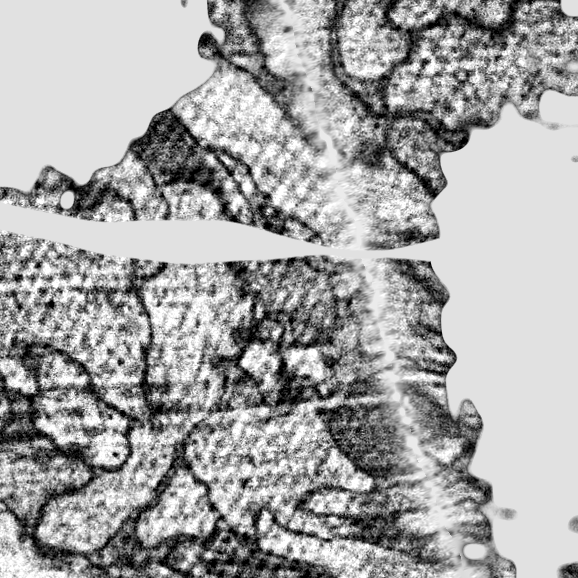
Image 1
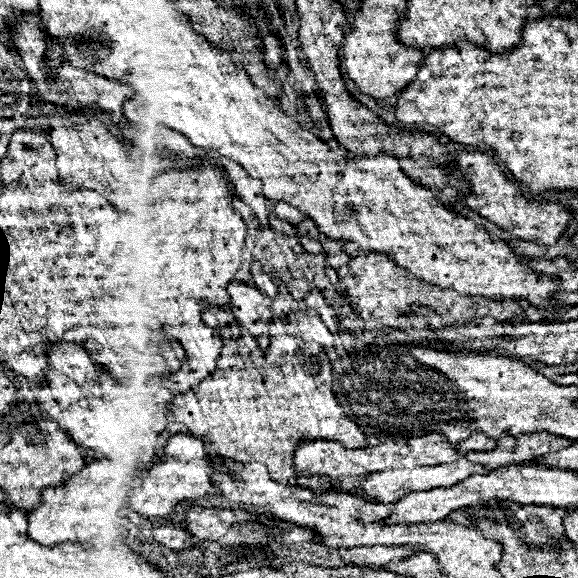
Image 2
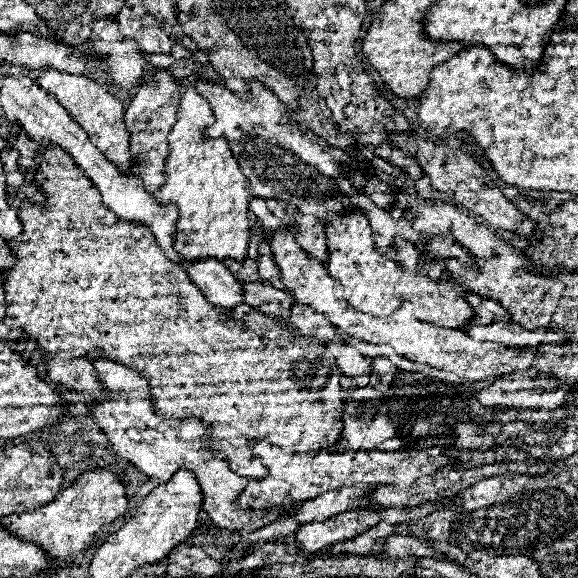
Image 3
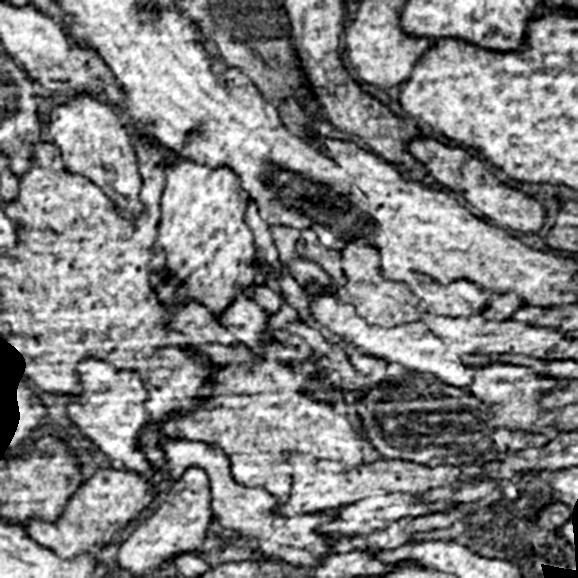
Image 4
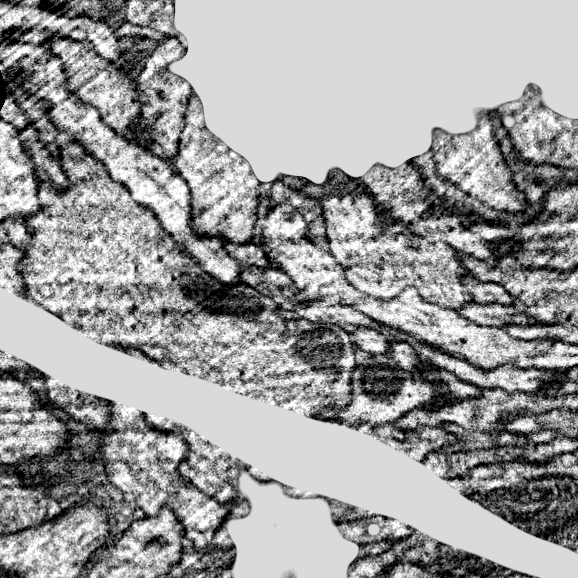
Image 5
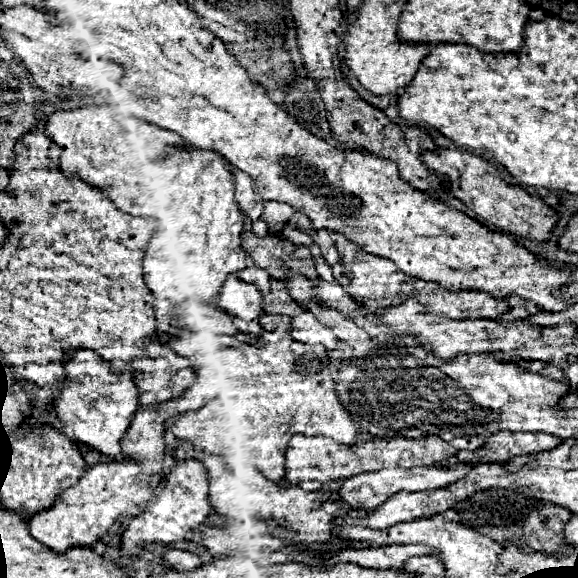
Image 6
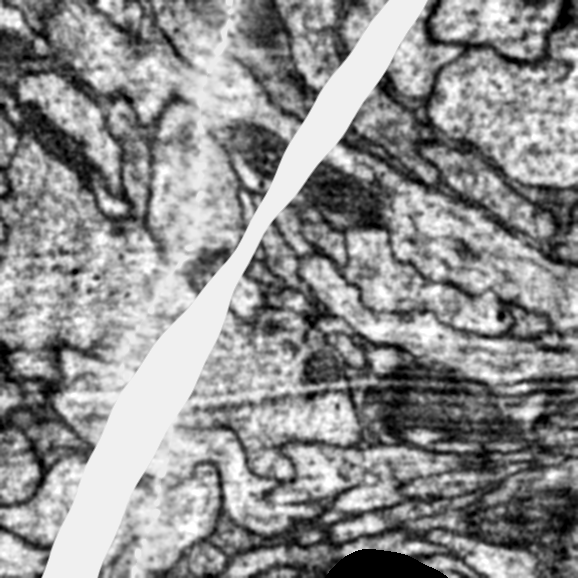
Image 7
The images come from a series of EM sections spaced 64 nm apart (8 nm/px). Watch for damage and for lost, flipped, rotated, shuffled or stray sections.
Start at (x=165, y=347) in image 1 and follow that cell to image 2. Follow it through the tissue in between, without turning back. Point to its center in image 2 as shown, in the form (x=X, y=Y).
(x=195, y=249)

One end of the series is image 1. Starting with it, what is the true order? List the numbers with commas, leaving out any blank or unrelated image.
1, 2, 6, 4, 7, 3, 5

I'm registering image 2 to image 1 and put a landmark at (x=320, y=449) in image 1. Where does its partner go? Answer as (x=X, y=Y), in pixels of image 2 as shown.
(x=318, y=408)

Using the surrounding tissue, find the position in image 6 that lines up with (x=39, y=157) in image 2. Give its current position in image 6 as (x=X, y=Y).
(x=43, y=157)

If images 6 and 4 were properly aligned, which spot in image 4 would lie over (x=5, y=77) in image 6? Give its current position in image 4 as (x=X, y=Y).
(x=9, y=81)

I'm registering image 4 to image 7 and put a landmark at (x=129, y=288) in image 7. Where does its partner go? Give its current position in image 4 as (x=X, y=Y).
(x=149, y=300)

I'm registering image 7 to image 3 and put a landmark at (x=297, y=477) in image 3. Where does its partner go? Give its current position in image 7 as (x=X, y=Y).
(x=312, y=476)

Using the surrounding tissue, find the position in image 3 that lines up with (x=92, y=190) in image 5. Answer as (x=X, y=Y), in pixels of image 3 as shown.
(x=80, y=215)

